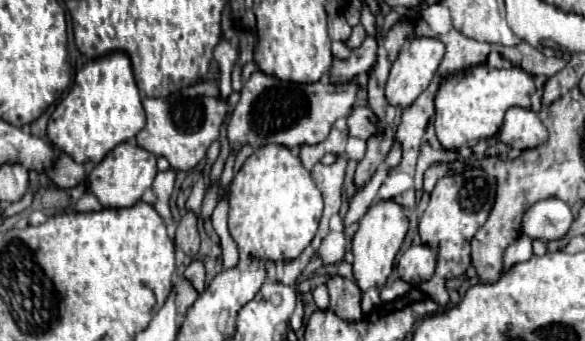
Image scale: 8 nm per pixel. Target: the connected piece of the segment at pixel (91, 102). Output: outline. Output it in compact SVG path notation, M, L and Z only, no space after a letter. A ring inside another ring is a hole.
M112 52L86 64L76 74L74 86L48 120L48 138L74 162L98 164L116 144L132 140L144 128L144 122L146 116L130 58L122 52Z

